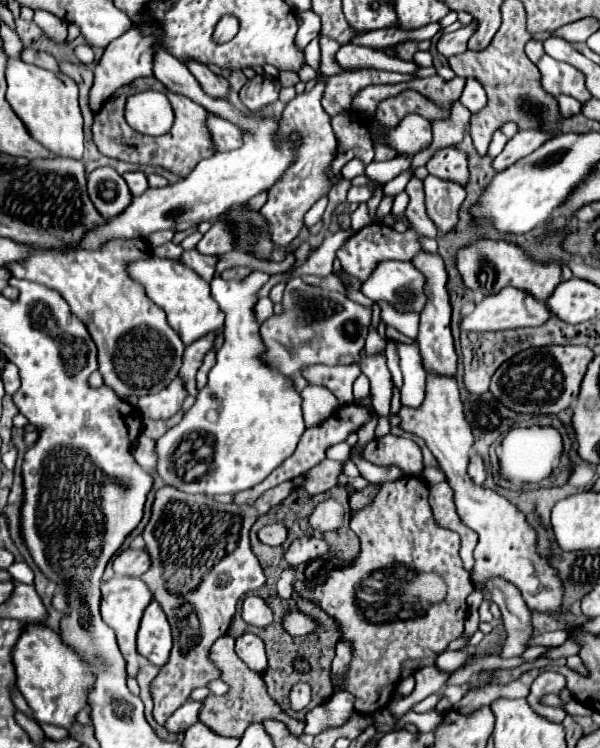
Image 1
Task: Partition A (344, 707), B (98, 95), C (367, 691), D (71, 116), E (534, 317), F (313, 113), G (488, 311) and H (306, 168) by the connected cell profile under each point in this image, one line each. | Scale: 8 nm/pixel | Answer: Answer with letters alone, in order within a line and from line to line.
A
B
C
D
E G
F H

